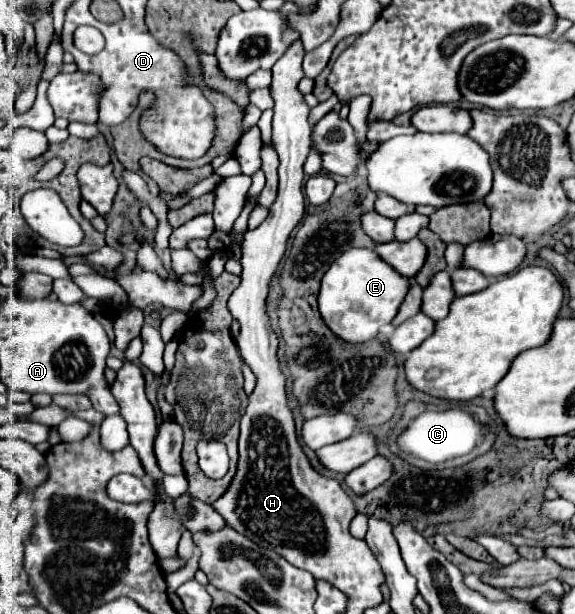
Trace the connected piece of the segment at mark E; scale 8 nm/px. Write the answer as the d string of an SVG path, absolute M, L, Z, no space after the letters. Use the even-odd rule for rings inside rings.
M348 249L322 277L318 293L318 311L326 327L346 343L370 341L382 325L388 325L408 291L408 279L380 261L372 249Z

